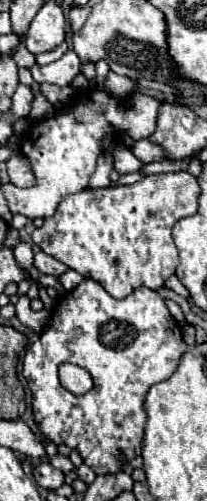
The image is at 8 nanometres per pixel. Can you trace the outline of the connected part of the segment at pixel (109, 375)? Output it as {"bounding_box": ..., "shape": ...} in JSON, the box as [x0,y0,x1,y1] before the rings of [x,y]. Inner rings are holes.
{"bounding_box":[23,277,187,475],"shape":[[[85,277],[73,291],[57,297],[51,311],[49,327],[27,349],[23,361],[23,375],[29,381],[33,393],[33,415],[41,433],[45,435],[45,443],[65,443],[69,449],[77,449],[83,455],[83,461],[97,475],[119,471],[121,457],[129,461],[141,453],[143,427],[147,421],[143,401],[149,387],[169,379],[175,373],[179,359],[185,351],[187,345],[181,337],[181,327],[171,317],[165,301],[159,297],[157,291],[139,287],[125,299],[115,299],[99,283]],[[61,363],[73,363],[87,369],[95,383],[93,389],[81,397],[75,397],[67,389],[63,389],[57,375]]]}

